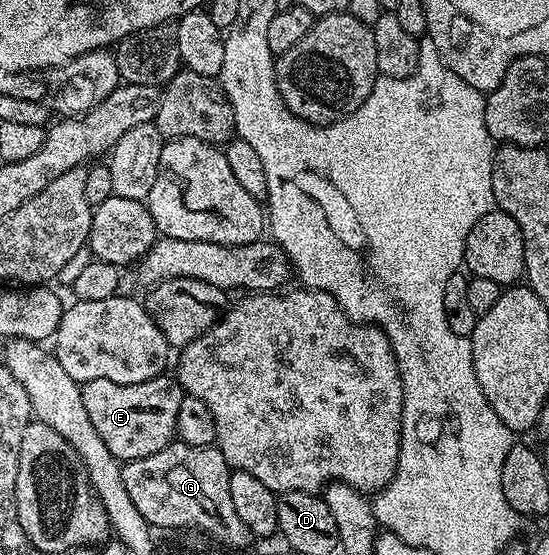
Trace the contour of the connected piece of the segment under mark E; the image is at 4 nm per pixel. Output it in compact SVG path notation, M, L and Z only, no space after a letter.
M160 377L137 385L117 385L117 381L89 381L82 384L85 413L105 441L109 453L120 461L130 461L161 453L176 438L177 409L185 394L174 378Z

